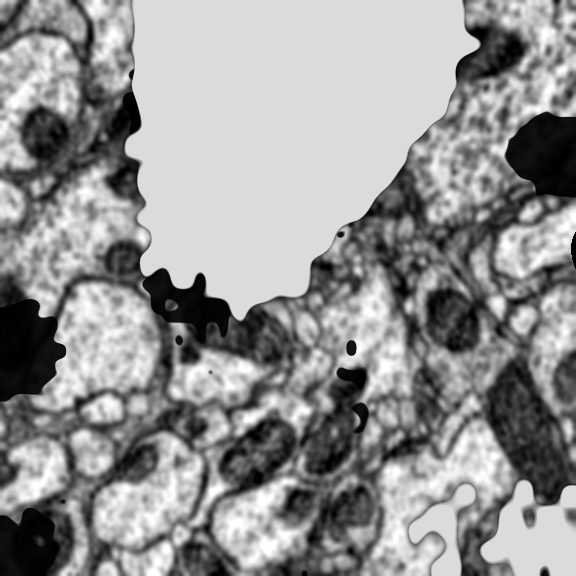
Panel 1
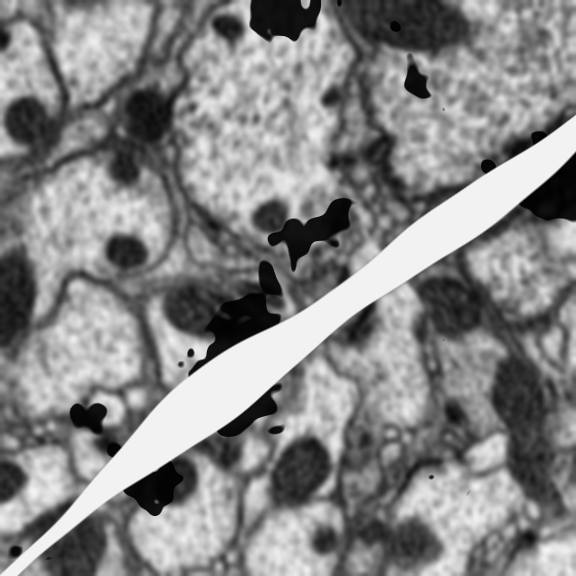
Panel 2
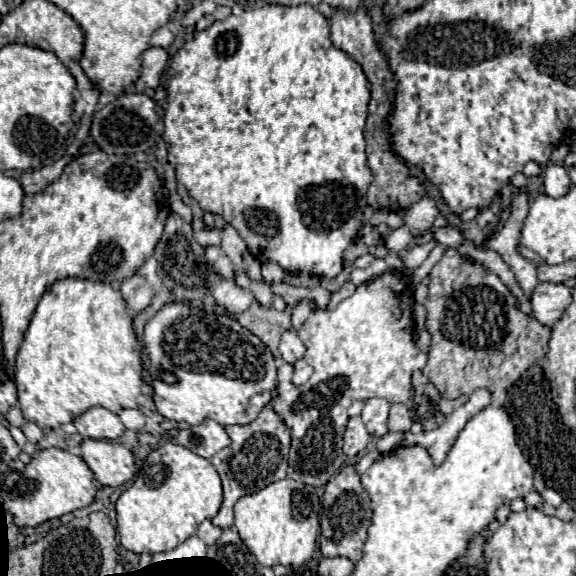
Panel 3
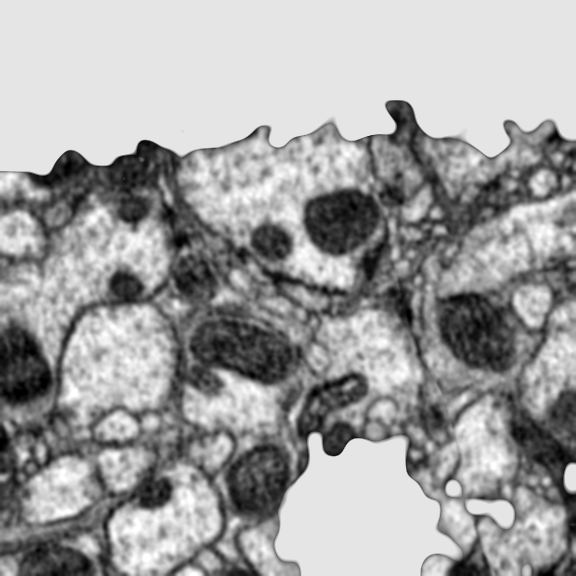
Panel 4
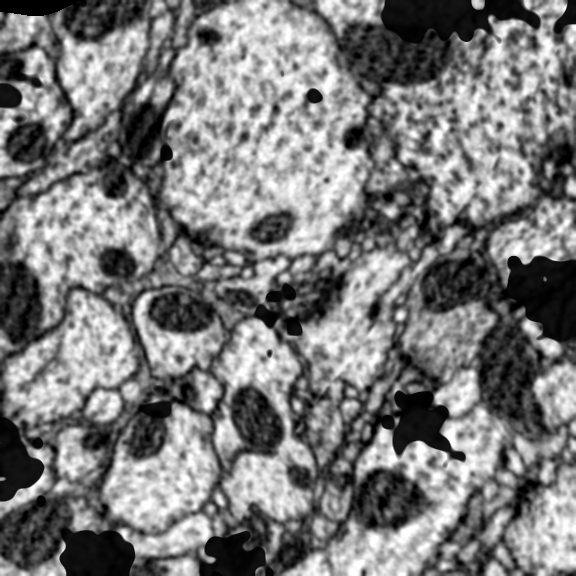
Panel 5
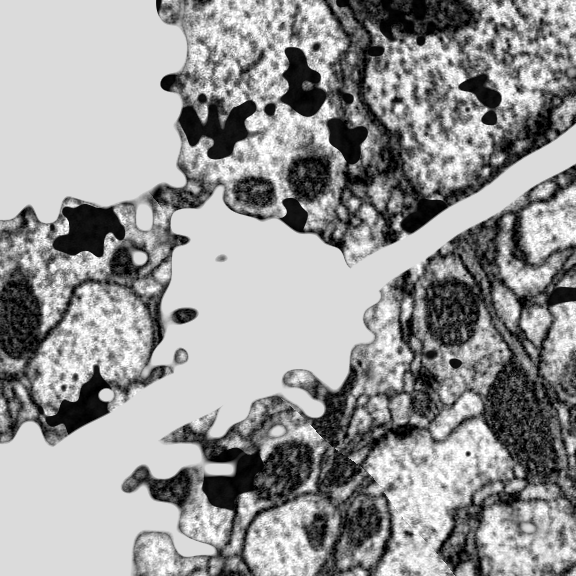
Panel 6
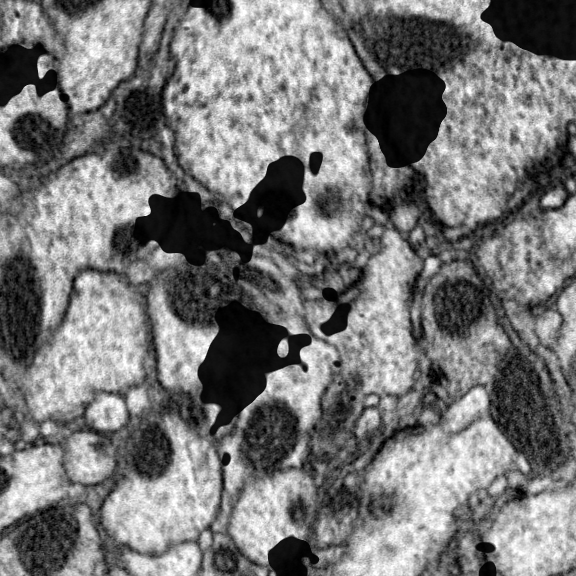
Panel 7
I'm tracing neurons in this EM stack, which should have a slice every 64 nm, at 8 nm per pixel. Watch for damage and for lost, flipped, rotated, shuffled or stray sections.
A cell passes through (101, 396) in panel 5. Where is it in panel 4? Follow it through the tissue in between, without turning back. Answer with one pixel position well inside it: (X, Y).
(116, 428)

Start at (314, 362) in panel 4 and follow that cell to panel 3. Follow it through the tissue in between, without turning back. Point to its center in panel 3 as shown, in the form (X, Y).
(291, 347)

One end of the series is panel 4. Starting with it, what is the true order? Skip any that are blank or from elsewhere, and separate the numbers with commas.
4, 3, 1, 6, 7, 2, 5

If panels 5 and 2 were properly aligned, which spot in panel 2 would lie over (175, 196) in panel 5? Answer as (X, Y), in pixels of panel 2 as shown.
(189, 176)

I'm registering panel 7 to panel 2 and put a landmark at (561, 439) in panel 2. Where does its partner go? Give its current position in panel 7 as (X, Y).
(564, 425)

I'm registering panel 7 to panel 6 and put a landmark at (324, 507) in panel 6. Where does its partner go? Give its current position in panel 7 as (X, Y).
(309, 485)

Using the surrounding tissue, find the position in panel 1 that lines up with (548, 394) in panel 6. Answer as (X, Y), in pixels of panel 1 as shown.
(545, 389)

